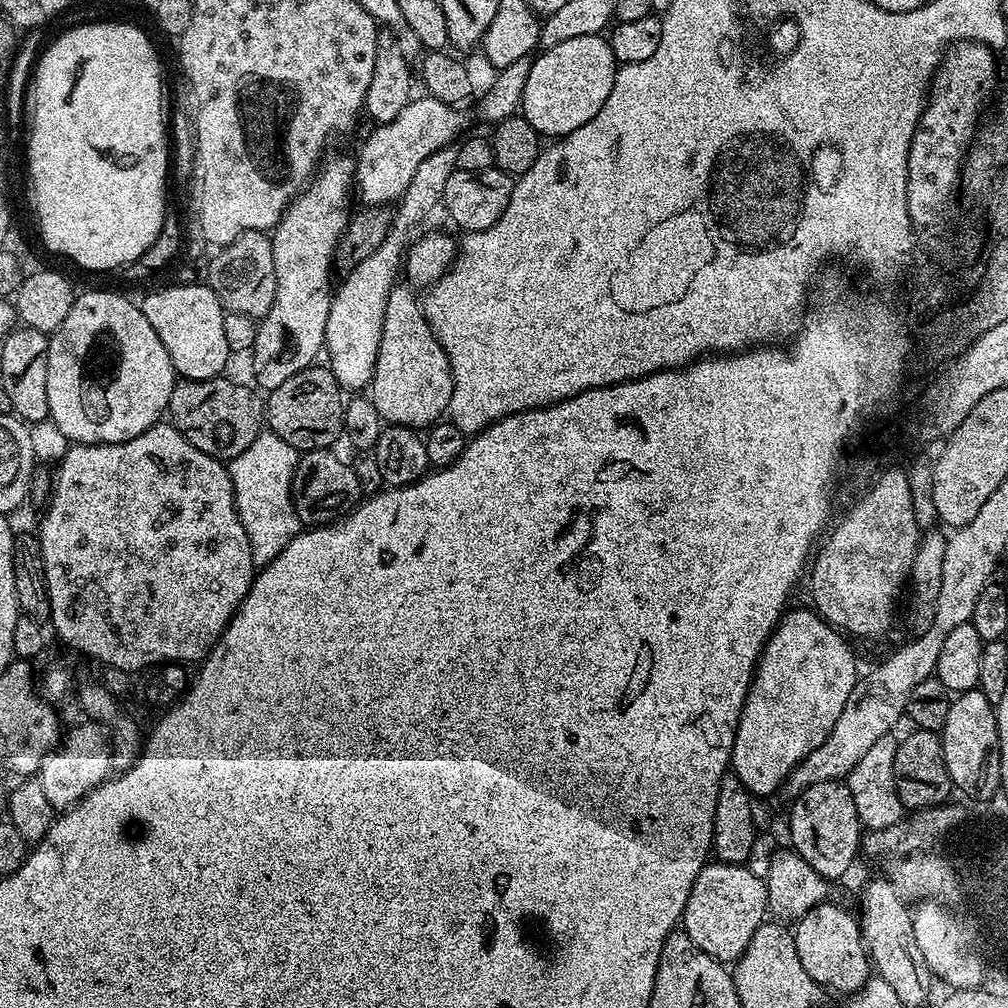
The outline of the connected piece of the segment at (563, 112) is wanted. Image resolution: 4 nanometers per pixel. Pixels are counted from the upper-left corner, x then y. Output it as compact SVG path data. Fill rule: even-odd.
M603 35L569 38L566 42L558 42L558 46L543 49L532 60L526 78L526 90L520 99L520 108L526 122L530 122L530 126L534 126L534 130L544 138L559 138L578 130L578 126L586 126L586 122L590 122L590 118L594 118L594 114L606 106L610 90L614 90L617 67L615 54Z

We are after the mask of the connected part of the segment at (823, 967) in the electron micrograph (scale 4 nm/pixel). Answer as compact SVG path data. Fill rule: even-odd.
M833 902L814 906L794 924L798 958L806 974L814 978L821 989L833 988L836 992L855 994L866 986L870 978L870 957L860 934L860 922L844 908Z

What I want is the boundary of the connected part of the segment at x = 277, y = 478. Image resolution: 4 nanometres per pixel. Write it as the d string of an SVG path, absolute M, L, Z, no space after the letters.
M271 430L261 431L238 458L227 465L234 486L238 518L250 538L253 565L270 563L302 530L296 507L292 505L292 475L301 453Z

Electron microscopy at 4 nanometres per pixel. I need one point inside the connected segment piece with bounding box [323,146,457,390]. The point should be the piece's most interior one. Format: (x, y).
(354, 326)

